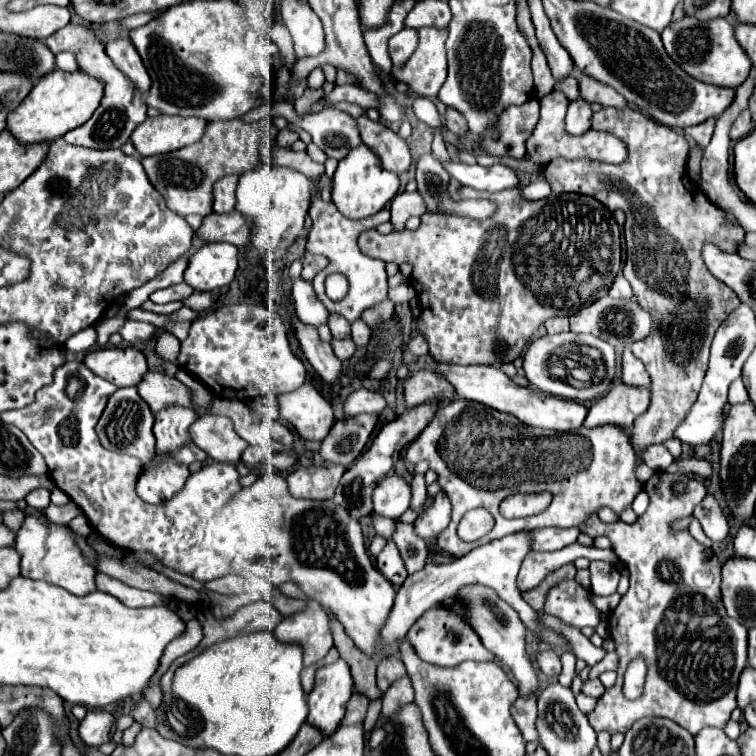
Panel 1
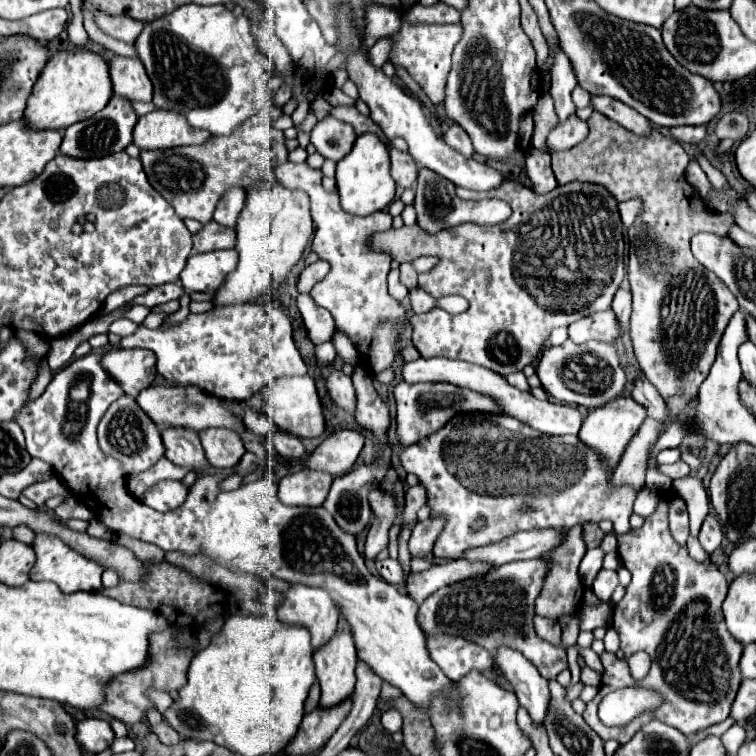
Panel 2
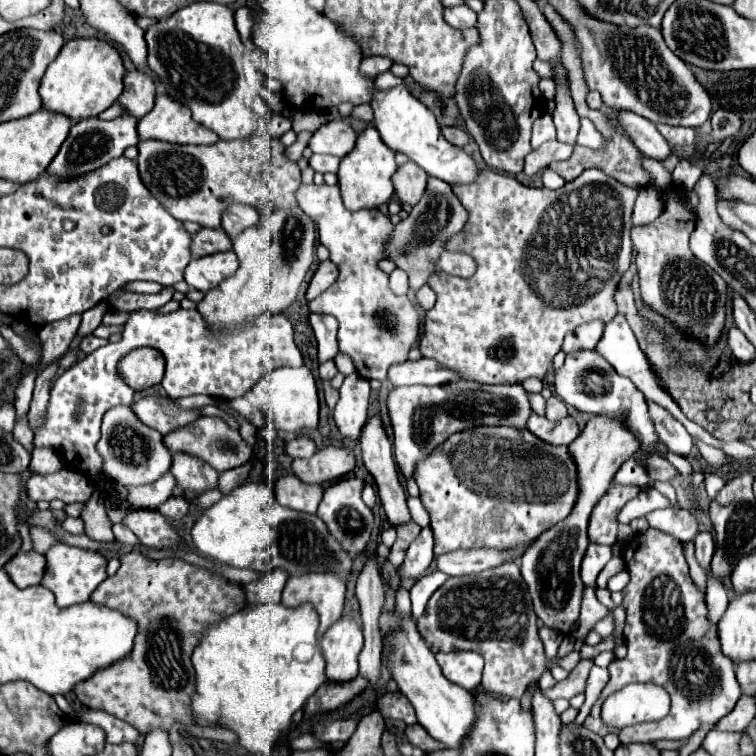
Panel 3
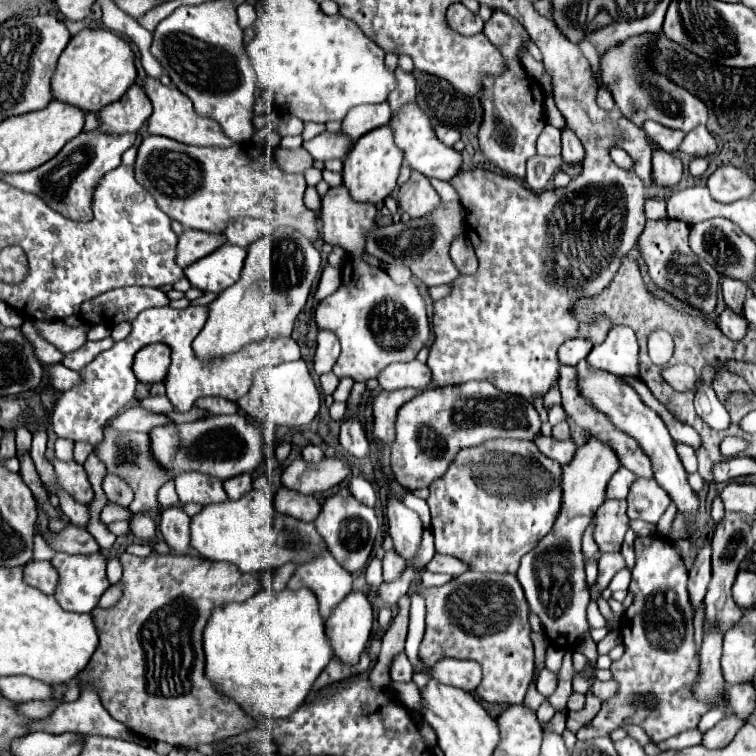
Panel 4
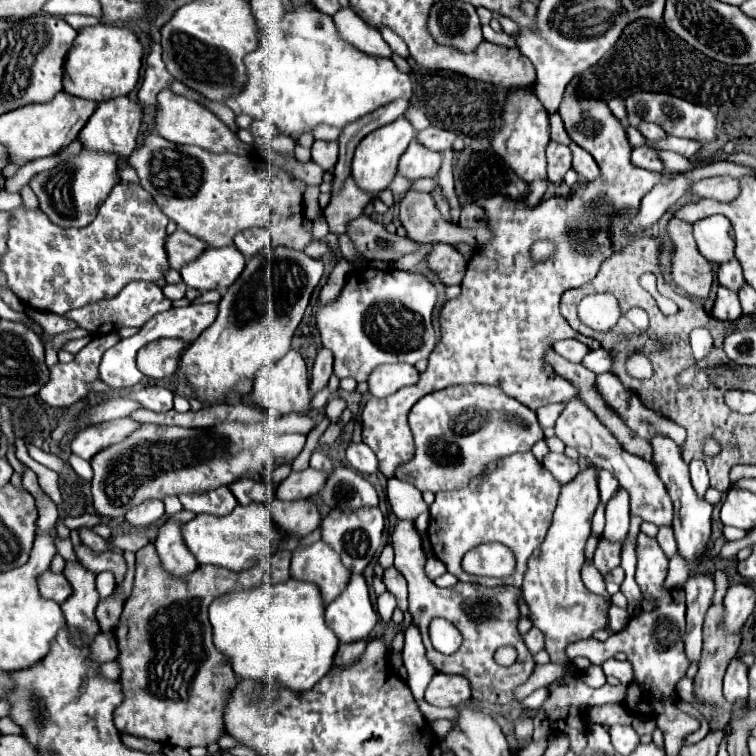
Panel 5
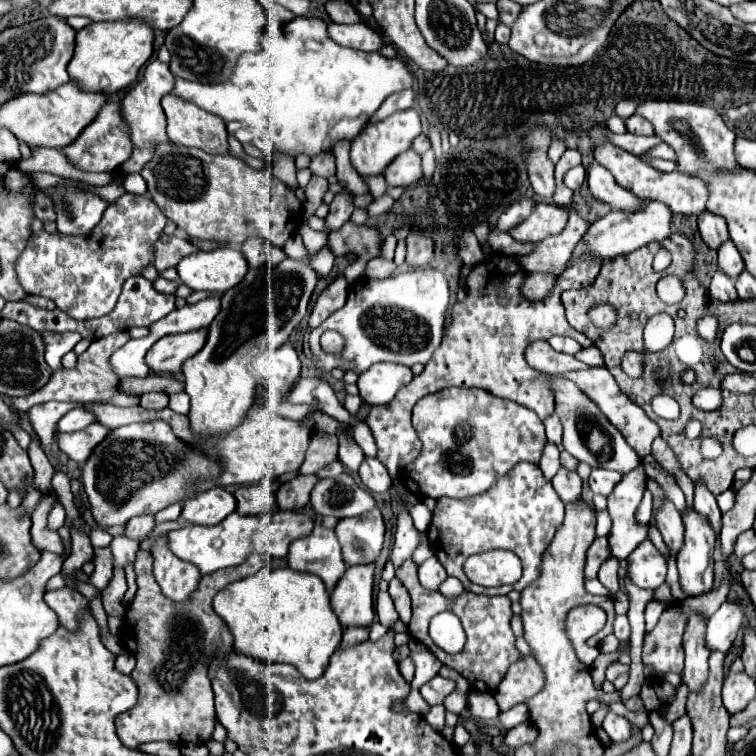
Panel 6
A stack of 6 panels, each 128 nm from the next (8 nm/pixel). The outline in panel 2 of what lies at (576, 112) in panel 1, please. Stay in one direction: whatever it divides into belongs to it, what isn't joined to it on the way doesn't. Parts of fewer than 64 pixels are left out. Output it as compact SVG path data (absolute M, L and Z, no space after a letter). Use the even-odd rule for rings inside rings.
M572 114L572 116L568 116L568 120L564 124L558 124L550 132L548 146L552 148L552 152L570 150L576 144L580 144L586 136L588 136L588 124L586 124L586 120L580 120L576 114Z

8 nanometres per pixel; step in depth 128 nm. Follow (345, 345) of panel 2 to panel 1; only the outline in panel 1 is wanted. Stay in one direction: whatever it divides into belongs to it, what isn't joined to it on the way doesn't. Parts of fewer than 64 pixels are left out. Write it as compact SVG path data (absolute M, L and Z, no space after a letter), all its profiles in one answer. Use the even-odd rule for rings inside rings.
M330 314L328 316L328 326L330 326L334 338L344 338L344 336L350 334L350 322L346 322L342 316Z

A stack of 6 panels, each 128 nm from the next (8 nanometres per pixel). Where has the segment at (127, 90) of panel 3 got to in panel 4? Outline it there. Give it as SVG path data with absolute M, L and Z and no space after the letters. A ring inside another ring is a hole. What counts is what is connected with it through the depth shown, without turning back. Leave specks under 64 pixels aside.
M134 84L120 100L108 104L108 108L98 114L102 120L102 126L98 130L116 134L138 132L140 126L150 118L150 114L152 102L148 100L146 92L138 84Z

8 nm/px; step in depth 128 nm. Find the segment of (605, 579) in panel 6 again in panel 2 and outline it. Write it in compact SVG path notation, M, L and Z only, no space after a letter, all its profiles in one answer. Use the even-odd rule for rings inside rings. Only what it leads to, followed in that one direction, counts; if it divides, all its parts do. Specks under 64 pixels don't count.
M644 420L636 436L628 442L628 448L624 450L624 456L620 458L612 482L614 484L630 484L636 490L644 488L644 474L648 468L652 444L656 444L656 436L660 436L662 428L656 424L656 420ZM586 524L586 526L582 526L582 538L584 538L586 548L596 548L596 546L600 544L602 536L604 536L604 534L600 532L600 528L598 528L596 524Z

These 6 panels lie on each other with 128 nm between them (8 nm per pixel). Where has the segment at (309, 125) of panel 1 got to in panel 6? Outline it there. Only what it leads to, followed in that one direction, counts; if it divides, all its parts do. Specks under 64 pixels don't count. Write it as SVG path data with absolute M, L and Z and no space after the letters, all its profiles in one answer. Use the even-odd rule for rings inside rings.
M322 152L320 156L314 156L312 162L310 162L310 170L312 174L318 174L318 176L334 176L336 174L336 160L334 160L334 154L332 152Z

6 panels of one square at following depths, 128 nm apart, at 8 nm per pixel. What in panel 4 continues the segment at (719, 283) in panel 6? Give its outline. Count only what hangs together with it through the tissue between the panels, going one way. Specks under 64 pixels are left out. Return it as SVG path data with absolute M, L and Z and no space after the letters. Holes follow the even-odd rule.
M726 308L726 310L722 312L722 316L720 316L718 326L720 326L720 330L724 332L724 336L728 336L730 340L738 342L738 340L744 338L746 328L748 328L748 322L744 320L744 316L738 316L738 314L734 314L730 308Z

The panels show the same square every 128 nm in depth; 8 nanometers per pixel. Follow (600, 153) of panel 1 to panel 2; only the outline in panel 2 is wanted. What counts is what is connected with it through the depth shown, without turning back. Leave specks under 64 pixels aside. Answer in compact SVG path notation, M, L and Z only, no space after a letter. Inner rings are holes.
M542 94L540 100L538 100L538 104L536 104L536 110L532 110L532 112L534 112L534 134L532 134L532 146L534 146L536 150L548 152L548 144L546 144L548 132L558 124L552 96L550 96L550 94Z

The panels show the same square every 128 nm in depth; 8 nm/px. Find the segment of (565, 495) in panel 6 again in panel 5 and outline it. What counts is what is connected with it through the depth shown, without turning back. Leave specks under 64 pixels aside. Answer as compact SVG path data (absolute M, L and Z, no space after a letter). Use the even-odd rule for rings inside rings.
M548 452L548 456L544 456L542 464L544 464L544 468L550 470L550 472L554 474L554 478L556 478L558 482L562 482L562 484L570 482L570 480L580 472L578 462L572 460L572 458L568 458L566 454Z

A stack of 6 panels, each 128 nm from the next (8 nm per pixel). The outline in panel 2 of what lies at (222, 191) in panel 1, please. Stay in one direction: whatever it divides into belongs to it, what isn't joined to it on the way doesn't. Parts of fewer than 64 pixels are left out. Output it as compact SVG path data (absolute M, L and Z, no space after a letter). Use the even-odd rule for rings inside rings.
M230 188L220 198L220 202L214 210L214 220L222 226L230 226L230 228L236 226L238 214L244 208L244 200L246 200L246 192L242 188Z

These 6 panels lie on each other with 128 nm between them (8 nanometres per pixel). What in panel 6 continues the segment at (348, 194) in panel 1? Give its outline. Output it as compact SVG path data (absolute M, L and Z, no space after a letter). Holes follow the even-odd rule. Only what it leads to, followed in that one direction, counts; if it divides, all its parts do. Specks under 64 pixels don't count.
M402 110L396 112L376 124L372 124L372 128L368 126L366 130L362 130L354 140L352 140L352 148L350 148L350 162L352 166L358 170L360 176L368 178L368 176L380 176L384 174L384 168L402 152L406 152L412 144L412 140L422 132L422 124L420 124L420 116L416 110Z

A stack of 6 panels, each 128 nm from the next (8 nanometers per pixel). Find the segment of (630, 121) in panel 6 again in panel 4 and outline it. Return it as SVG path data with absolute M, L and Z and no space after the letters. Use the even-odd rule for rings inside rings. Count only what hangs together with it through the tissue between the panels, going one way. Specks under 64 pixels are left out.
M646 122L644 124L644 132L648 134L650 140L660 144L668 152L678 150L682 140L684 140L684 136L686 136L682 130L672 130L672 128L666 128L666 126L658 124L658 122Z

